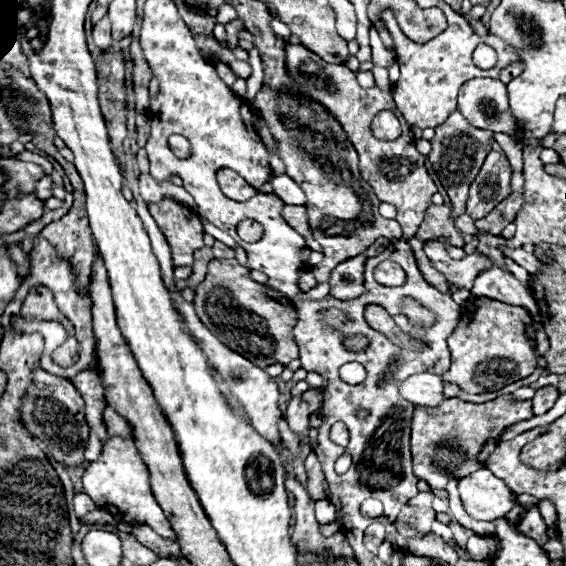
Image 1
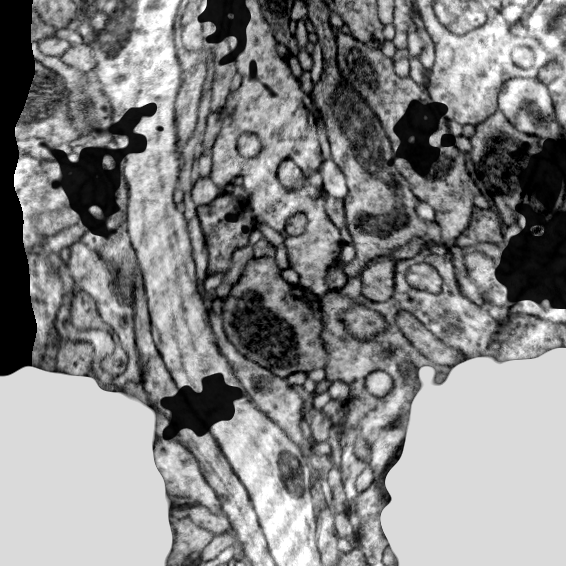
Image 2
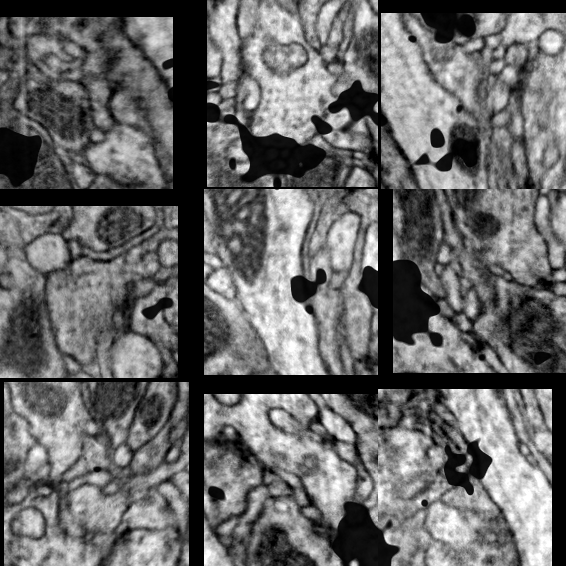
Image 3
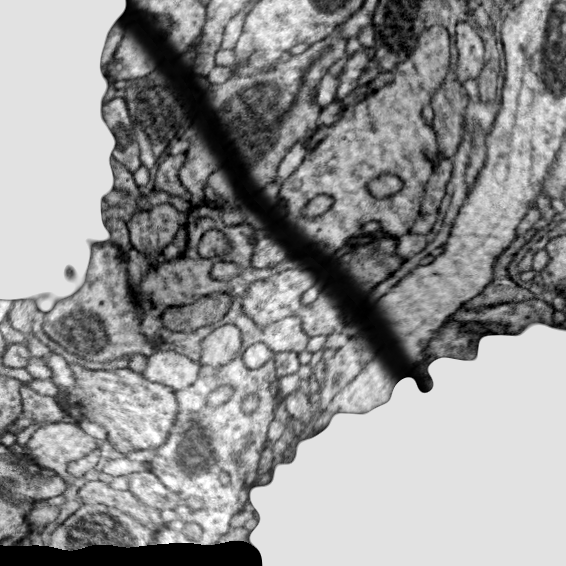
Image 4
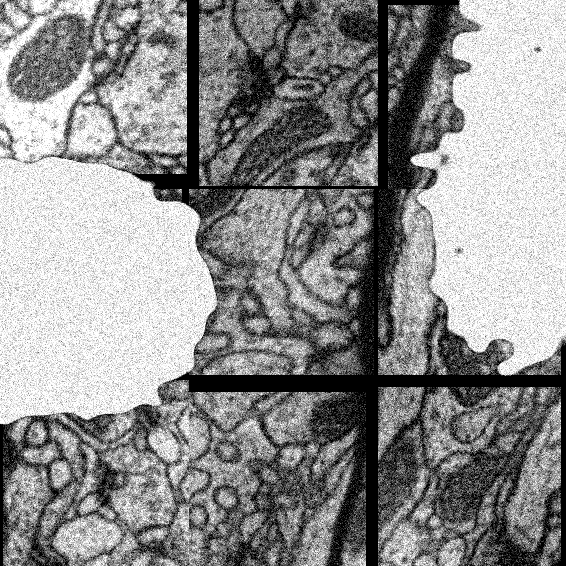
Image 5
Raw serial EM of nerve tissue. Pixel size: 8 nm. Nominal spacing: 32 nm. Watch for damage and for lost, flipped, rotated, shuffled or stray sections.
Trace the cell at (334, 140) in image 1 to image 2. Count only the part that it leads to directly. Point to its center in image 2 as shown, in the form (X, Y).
(379, 213)

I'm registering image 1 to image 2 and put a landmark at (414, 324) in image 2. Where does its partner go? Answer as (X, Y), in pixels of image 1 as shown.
(382, 317)

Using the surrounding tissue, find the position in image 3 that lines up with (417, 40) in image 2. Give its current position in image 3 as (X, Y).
(245, 87)

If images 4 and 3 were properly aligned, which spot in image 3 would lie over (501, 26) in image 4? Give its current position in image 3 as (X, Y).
(311, 210)

